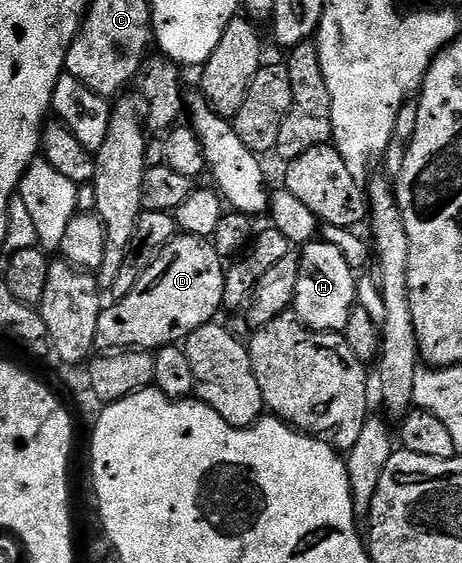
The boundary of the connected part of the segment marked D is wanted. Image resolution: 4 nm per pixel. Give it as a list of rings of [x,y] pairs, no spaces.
[[[180,232],[156,252],[156,259],[137,276],[128,295],[101,309],[96,333],[96,346],[101,351],[139,348],[155,352],[209,325],[222,310],[226,262],[209,239]]]

